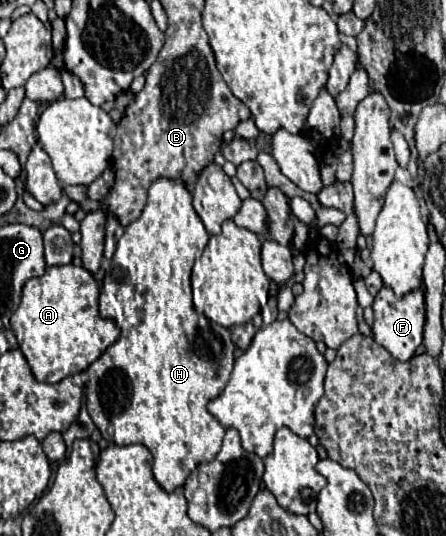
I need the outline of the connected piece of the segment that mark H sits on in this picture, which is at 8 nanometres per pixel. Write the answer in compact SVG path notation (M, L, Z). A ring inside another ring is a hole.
M161 178L149 188L149 200L141 218L125 228L101 282L101 316L115 320L121 336L87 368L87 410L105 440L109 440L111 424L115 444L143 444L149 448L153 454L153 476L165 492L181 488L199 464L211 462L211 458L219 454L225 436L225 428L209 414L207 404L217 398L229 382L235 362L235 344L227 328L207 320L203 314L199 314L199 318L191 302L191 266L207 246L207 240L209 234L191 206L191 194L185 184ZM205 348L215 354L219 352L219 358L215 358L215 362L199 358L199 354L207 352Z

